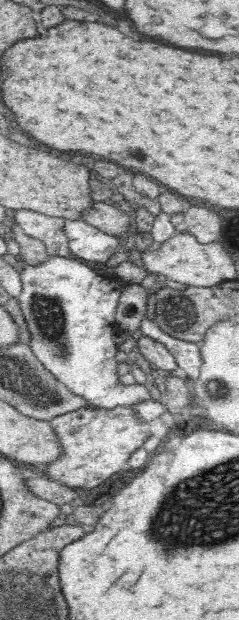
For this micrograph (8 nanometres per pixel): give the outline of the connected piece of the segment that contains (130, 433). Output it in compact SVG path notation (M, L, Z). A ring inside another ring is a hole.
M128 405L114 406L114 408L84 407L74 412L52 417L48 422L50 422L52 429L56 431L56 435L60 439L63 455L52 464L46 465L43 472L52 480L81 491L103 485L113 474L118 474L118 472L128 468L128 458L151 435L150 422L140 418L137 410Z

